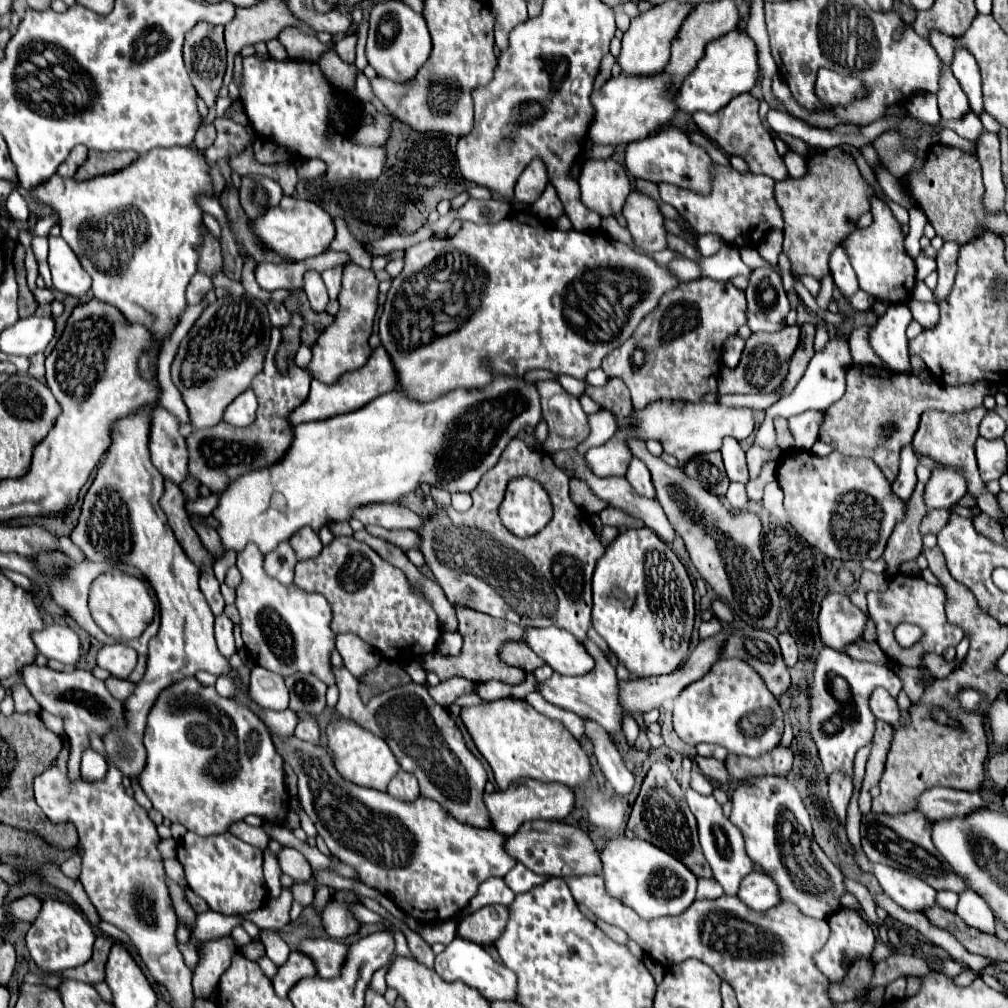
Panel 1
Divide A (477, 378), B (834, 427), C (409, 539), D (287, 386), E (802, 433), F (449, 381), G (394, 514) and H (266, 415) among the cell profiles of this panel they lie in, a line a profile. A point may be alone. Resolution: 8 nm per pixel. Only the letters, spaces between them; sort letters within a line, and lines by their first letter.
A F
B
C
D H
E
G

